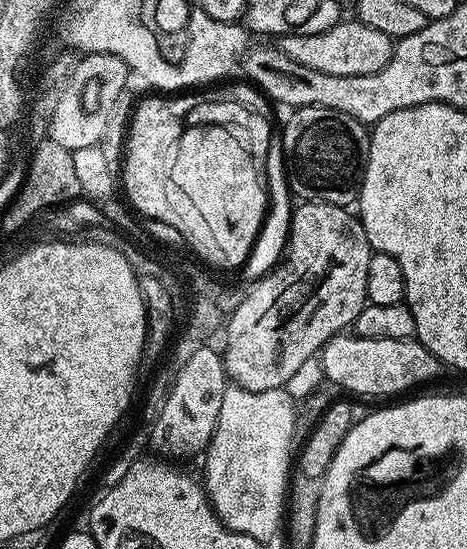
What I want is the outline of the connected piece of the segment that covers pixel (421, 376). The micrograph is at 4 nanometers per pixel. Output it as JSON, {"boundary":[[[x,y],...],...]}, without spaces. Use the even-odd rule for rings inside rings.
{"boundary":[[[345,331],[331,337],[318,354],[325,378],[333,381],[340,389],[348,393],[357,393],[360,397],[392,397],[395,393],[404,393],[407,389],[416,389],[427,381],[432,381],[442,370],[442,362],[421,342],[415,339],[370,339],[357,337]]]}

